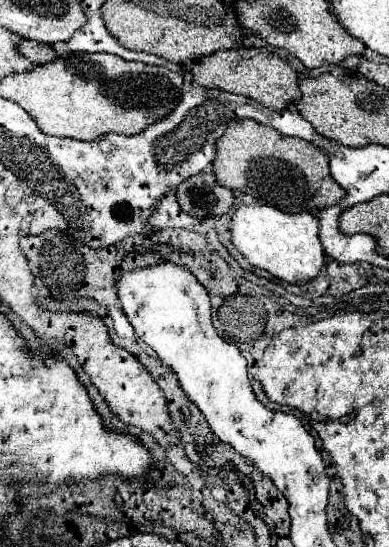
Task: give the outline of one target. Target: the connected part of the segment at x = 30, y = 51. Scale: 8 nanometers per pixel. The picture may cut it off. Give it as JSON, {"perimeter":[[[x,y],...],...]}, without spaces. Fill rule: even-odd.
{"perimeter":[[[26,39],[20,41],[18,53],[24,55],[26,59],[30,59],[32,63],[48,63],[56,57],[56,53],[50,45],[42,45],[38,41],[26,41]]]}

